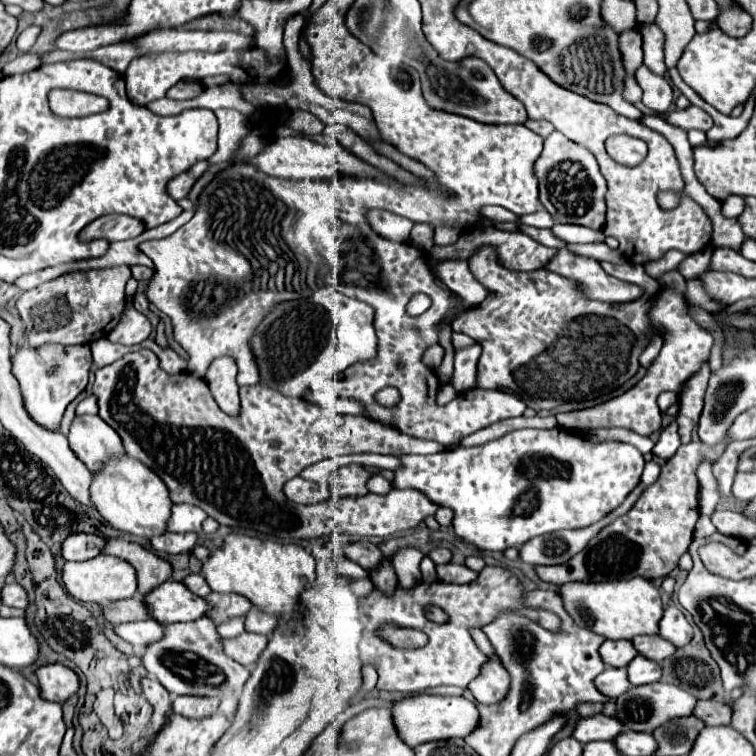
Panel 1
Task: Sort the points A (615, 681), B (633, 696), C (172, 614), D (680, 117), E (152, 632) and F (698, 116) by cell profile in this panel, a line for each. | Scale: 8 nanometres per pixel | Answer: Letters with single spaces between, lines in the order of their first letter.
A
B
C
D F
E

